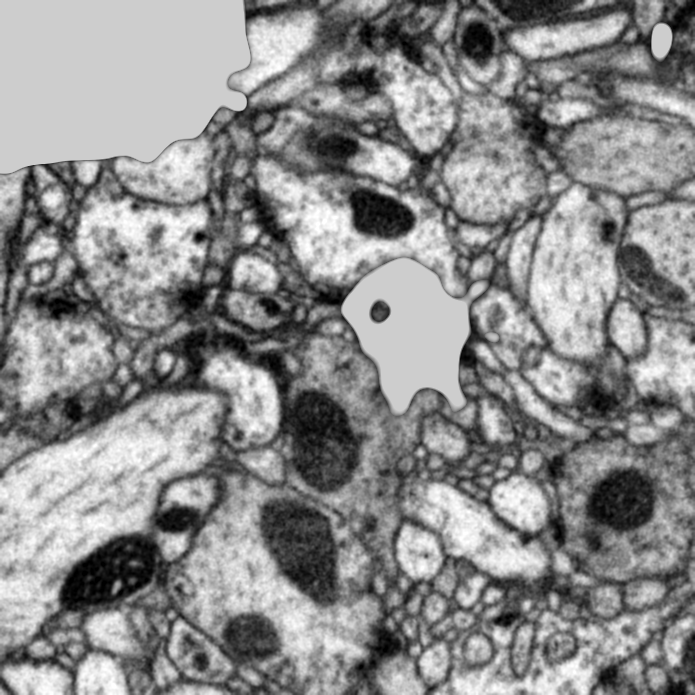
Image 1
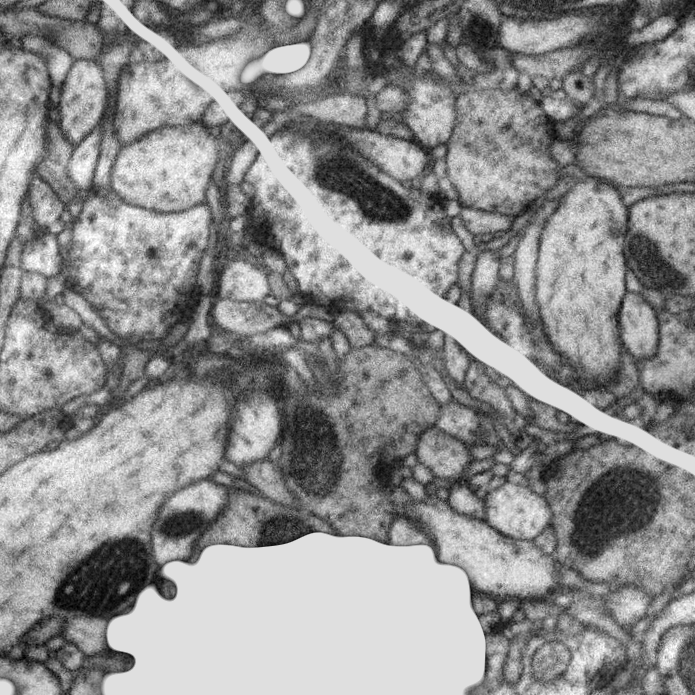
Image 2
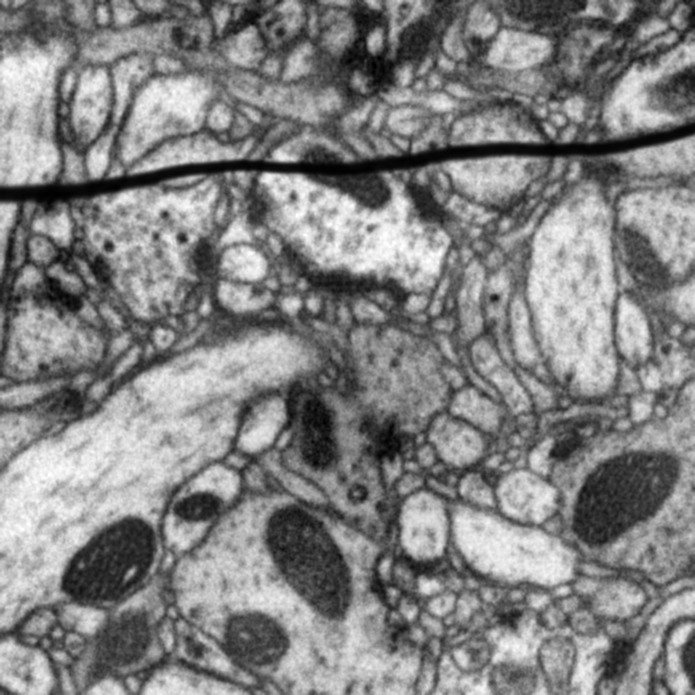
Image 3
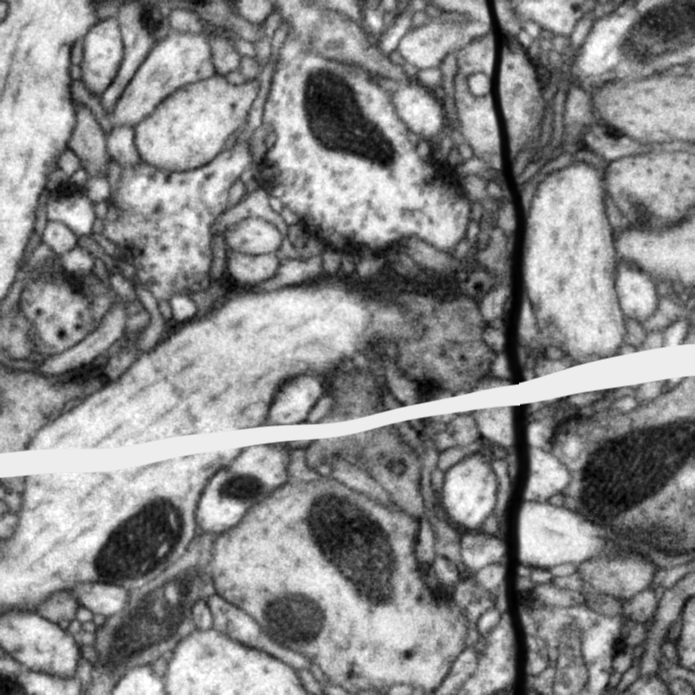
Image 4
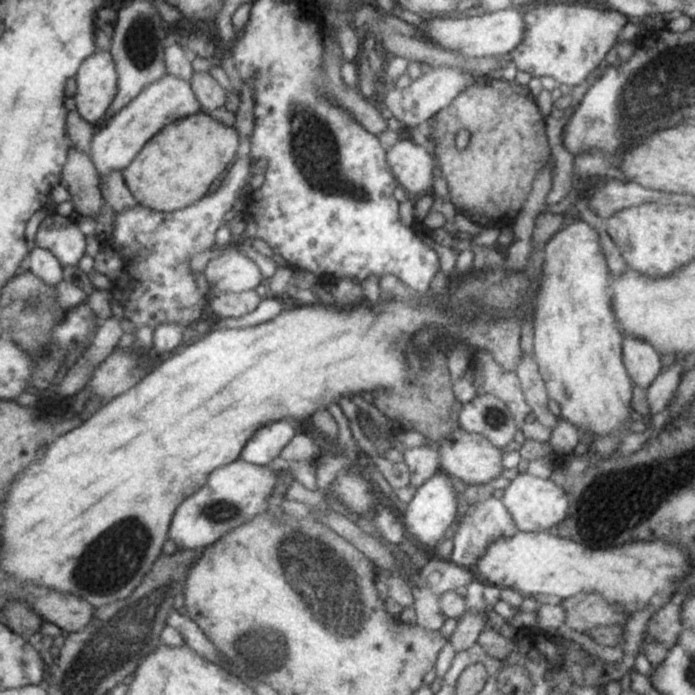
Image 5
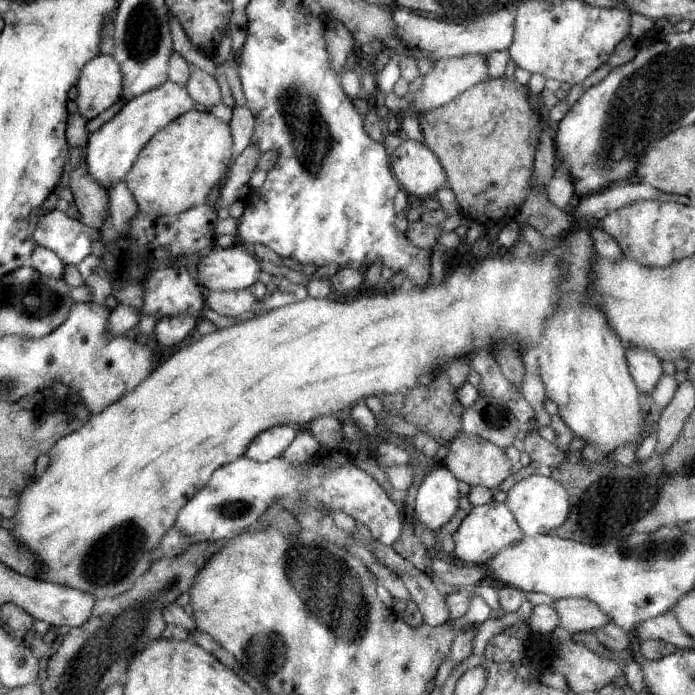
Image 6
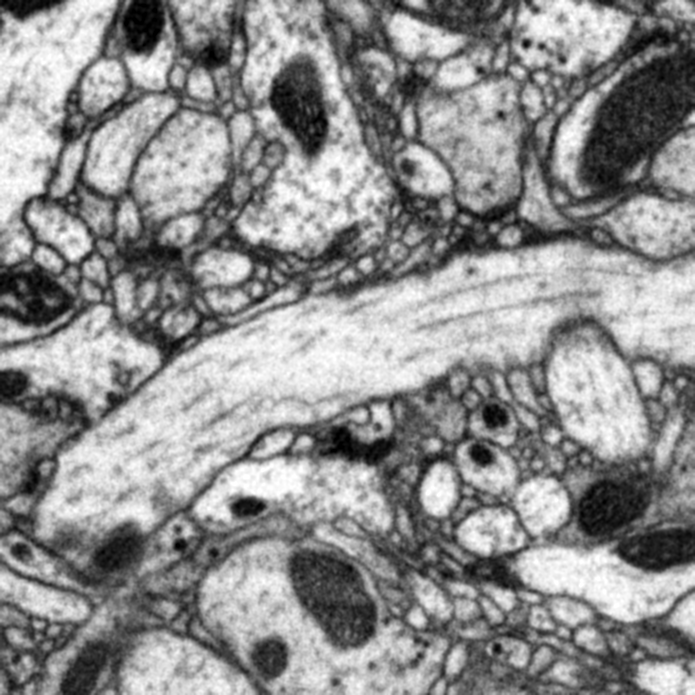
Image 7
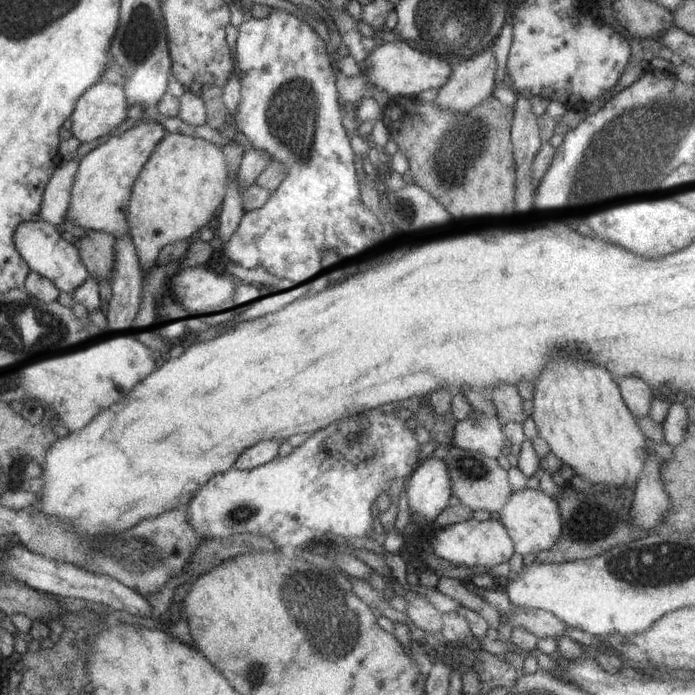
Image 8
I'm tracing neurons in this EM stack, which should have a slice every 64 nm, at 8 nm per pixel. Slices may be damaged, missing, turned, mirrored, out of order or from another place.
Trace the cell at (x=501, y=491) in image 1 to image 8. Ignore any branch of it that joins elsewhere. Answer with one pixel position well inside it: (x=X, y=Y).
(x=535, y=522)

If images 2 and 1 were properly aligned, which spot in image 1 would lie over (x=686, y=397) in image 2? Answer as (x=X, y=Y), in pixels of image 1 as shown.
(x=681, y=403)

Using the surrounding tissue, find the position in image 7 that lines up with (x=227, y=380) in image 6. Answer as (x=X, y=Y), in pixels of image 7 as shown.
(x=227, y=380)

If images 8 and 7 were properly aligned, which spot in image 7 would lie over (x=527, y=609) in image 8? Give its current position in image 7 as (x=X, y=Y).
(x=543, y=594)

